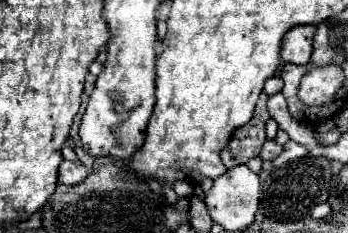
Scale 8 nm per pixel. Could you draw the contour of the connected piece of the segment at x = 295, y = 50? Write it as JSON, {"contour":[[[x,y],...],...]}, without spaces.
{"contour":[[[300,25],[288,31],[282,43],[282,61],[294,63],[294,65],[306,65],[312,55],[312,39],[314,39],[316,27],[314,25]]]}

